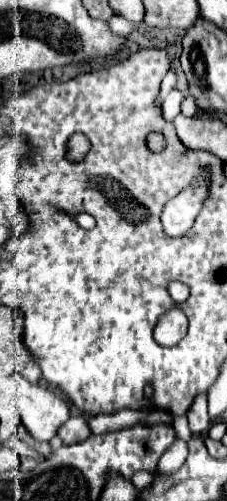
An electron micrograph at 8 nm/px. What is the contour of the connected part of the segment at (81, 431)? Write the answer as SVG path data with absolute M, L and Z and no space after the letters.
M73 415L69 417L67 423L63 423L59 427L59 437L63 439L65 445L73 445L73 443L79 443L79 441L85 441L89 437L89 427L87 427L87 419L83 415Z

